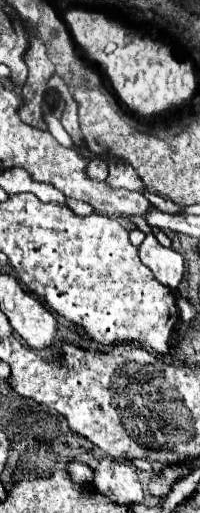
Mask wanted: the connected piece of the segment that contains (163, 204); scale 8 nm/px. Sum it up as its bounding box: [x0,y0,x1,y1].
[146,193,184,215]

